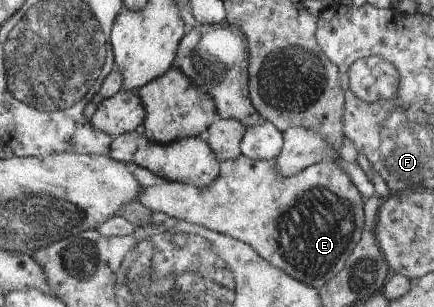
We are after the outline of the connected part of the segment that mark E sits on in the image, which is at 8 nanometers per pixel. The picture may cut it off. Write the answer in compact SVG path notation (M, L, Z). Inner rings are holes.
M241 155L237 160L222 162L221 176L213 185L196 187L192 184L168 181L163 185L145 187L139 202L157 210L188 220L196 225L234 236L250 244L273 266L311 285L315 290L334 278L345 266L353 247L359 242L363 226L363 196L350 176L333 160L313 163L298 175L285 176L278 169L278 160L255 160Z

